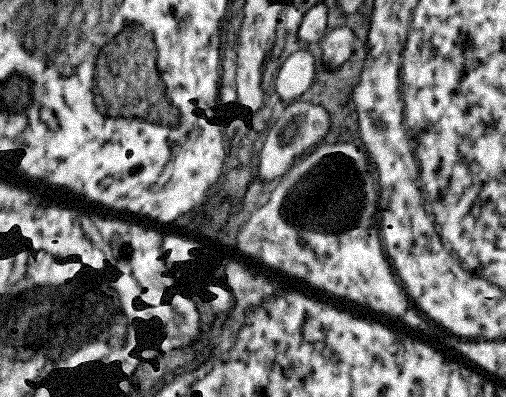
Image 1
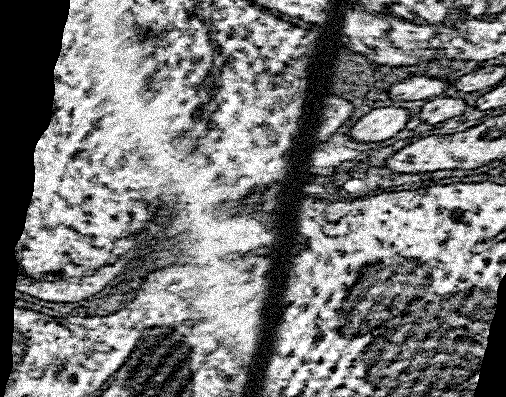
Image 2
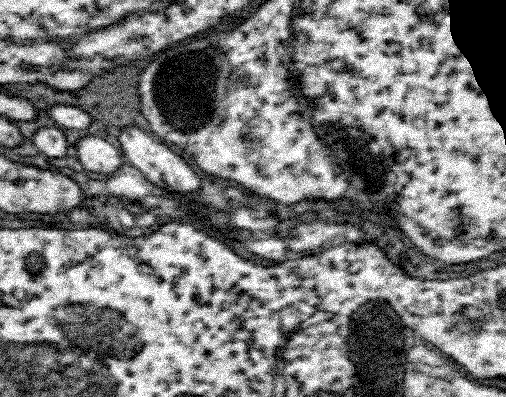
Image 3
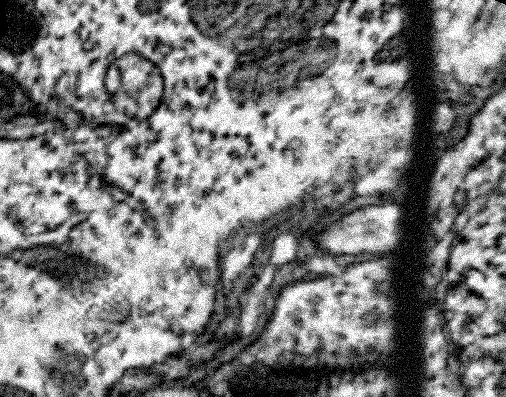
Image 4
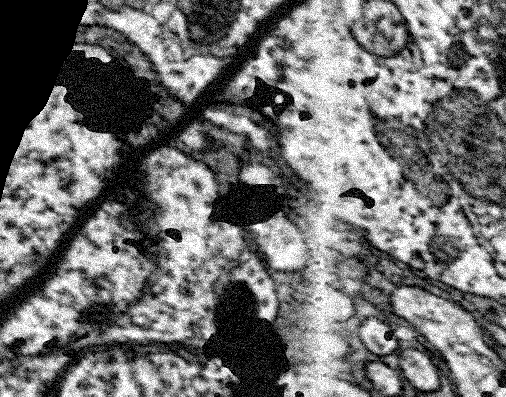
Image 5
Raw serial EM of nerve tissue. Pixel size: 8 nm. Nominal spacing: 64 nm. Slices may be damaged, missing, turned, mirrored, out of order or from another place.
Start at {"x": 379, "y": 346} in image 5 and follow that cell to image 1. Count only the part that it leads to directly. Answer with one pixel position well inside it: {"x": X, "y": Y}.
{"x": 312, "y": 29}

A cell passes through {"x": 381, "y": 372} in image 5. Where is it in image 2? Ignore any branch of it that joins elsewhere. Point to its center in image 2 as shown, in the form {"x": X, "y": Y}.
{"x": 480, "y": 79}

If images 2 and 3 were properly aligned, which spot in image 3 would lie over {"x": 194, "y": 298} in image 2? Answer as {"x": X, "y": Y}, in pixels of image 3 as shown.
{"x": 352, "y": 270}

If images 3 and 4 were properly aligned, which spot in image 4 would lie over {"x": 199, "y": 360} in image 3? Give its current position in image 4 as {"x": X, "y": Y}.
{"x": 186, "y": 137}

